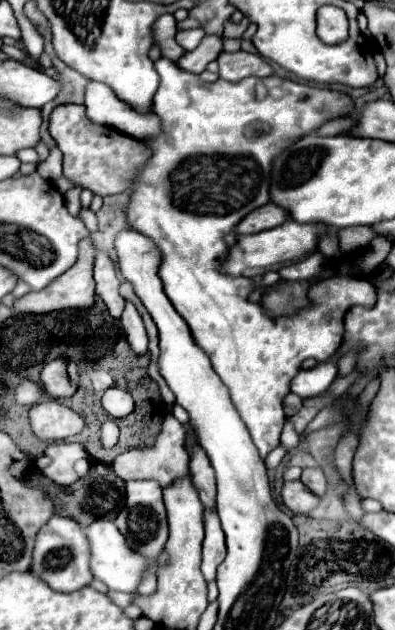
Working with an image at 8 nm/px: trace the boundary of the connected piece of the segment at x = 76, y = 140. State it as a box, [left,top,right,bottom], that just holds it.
[49,104,149,196]

